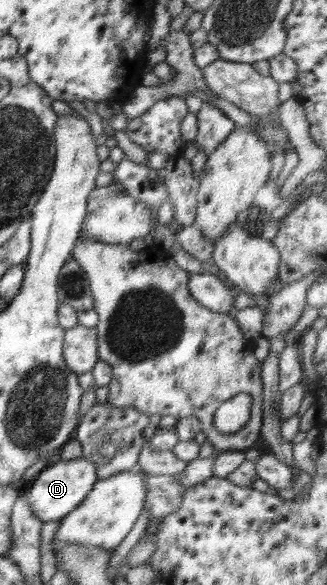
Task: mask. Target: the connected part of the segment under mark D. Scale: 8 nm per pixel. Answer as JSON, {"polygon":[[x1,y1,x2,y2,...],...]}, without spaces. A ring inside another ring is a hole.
{"polygon":[[79,457,79,459,63,461,55,458,36,475,33,485,26,493,27,505,31,507,33,515,43,523,62,520,87,497,97,480,95,463,91,463,89,459]]}

